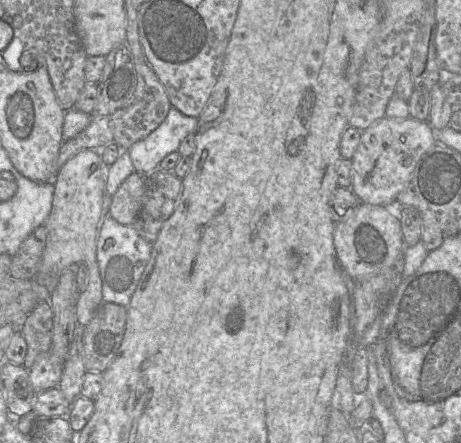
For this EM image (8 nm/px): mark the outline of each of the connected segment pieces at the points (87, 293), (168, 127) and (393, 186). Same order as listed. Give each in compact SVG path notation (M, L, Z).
M83 150L70 158L57 172L54 181L54 196L51 212L44 224L47 230L46 245L39 266L39 275L57 278L64 270L85 265L88 269L88 283L79 293L76 301L76 321L85 327L102 304L102 280L96 252L98 221L109 212L111 198L106 196L107 165L100 150Z
M171 106L165 120L147 137L134 143L128 149L135 172L147 175L156 170L164 157L172 152L177 152L180 143L187 135L195 133L196 127L196 117L186 116Z
M384 116L362 131L360 142L351 159L351 190L360 202L370 205L396 205L397 195L409 181L411 174L424 153L437 143L436 131L428 121L420 121L408 117L392 119Z

